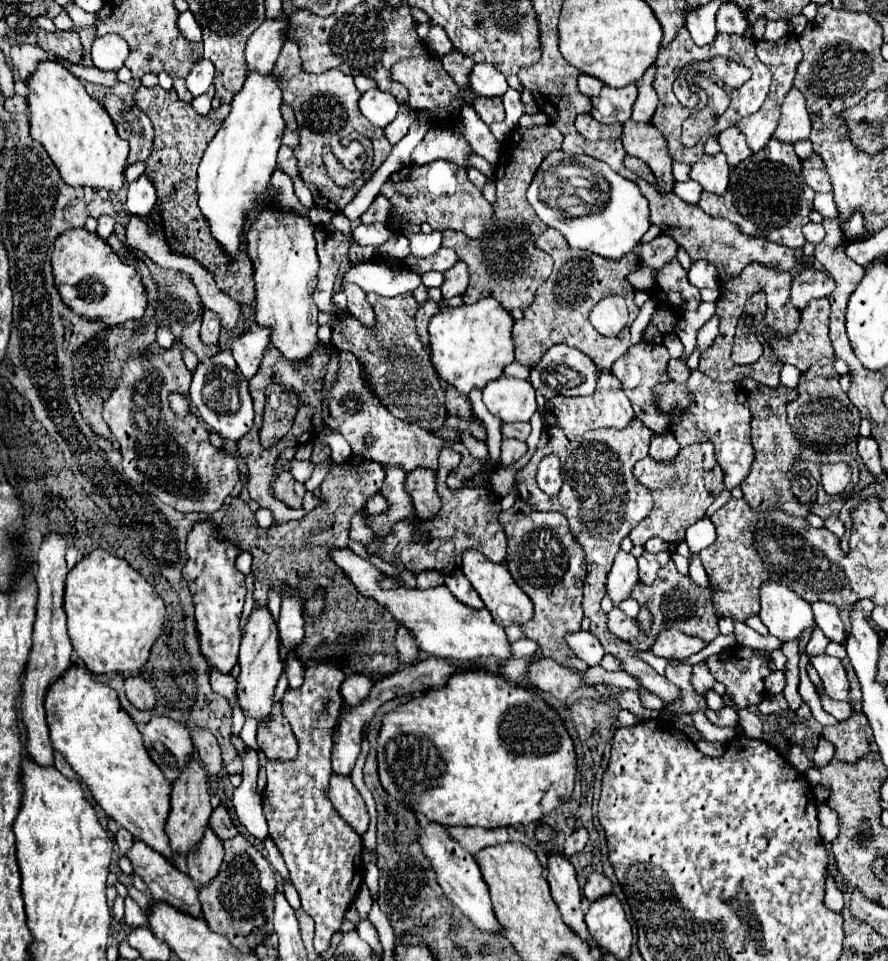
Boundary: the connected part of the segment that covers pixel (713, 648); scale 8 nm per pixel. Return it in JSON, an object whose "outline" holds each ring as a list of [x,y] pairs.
{"outline":[[[718,635],[718,637],[716,637],[712,643],[708,643],[704,649],[697,654],[691,655],[684,661],[687,664],[694,665],[696,663],[706,661],[708,657],[712,657],[712,655],[718,655],[718,653],[722,653],[722,651],[726,651],[726,649],[734,647],[734,645],[736,645],[736,641],[734,641],[734,635],[728,635],[728,637],[724,637],[724,635]]]}

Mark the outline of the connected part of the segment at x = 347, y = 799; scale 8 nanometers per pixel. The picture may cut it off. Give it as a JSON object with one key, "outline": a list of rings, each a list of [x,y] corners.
{"outline":[[[336,775],[330,777],[330,801],[334,809],[346,819],[358,835],[364,835],[368,829],[368,811],[364,805],[362,795],[352,785],[352,779],[348,775]]]}

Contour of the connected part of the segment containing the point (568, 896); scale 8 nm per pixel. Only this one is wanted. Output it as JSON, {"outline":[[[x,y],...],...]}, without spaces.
{"outline":[[[558,851],[548,853],[548,869],[546,869],[546,879],[550,883],[552,897],[562,913],[564,923],[570,925],[582,939],[586,939],[590,945],[594,945],[592,937],[588,935],[586,923],[584,923],[584,913],[580,909],[580,887],[576,881],[576,871],[572,863],[560,855]]]}

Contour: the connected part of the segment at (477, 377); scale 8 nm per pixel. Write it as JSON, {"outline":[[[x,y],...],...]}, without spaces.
{"outline":[[[492,295],[482,297],[478,303],[460,307],[440,307],[428,325],[432,363],[440,379],[454,385],[462,395],[474,387],[484,387],[488,381],[498,379],[506,365],[514,361],[514,319]]]}

